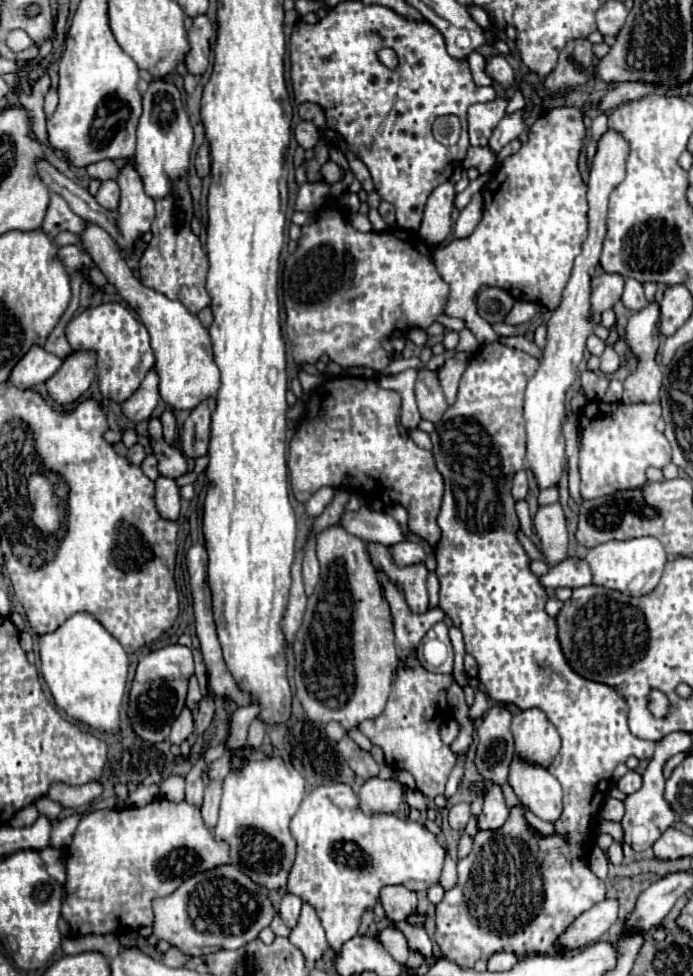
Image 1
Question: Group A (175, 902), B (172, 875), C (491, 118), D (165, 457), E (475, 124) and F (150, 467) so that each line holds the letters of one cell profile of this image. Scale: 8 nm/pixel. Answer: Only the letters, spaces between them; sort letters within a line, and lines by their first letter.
A
B
C E
D
F

